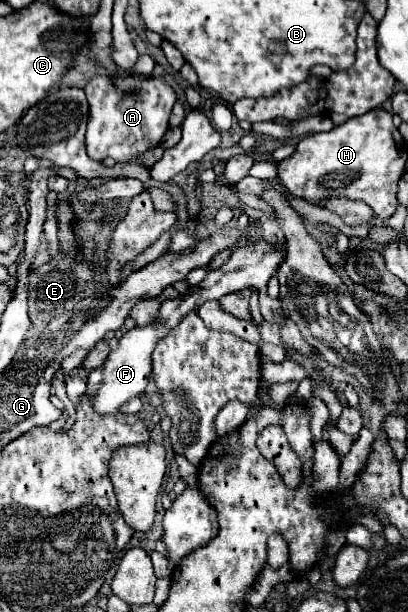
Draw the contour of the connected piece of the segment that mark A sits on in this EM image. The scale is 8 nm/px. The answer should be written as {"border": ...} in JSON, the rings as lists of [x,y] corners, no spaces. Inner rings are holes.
{"border":[[[95,75],[87,87],[89,125],[87,153],[91,159],[103,161],[113,157],[123,163],[137,163],[139,155],[157,147],[169,129],[169,115],[175,105],[175,91],[163,77],[119,77]]]}

